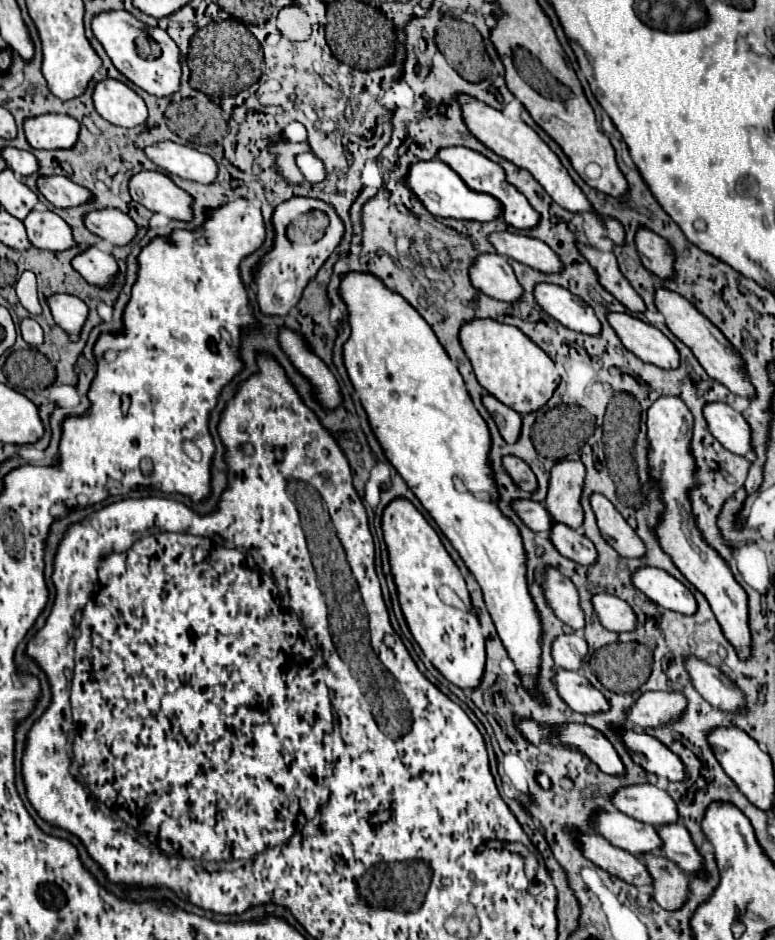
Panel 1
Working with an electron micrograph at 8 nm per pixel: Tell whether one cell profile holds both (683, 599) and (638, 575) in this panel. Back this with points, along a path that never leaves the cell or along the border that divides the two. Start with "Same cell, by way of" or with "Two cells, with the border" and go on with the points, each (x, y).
Same cell, by way of (682, 600), (666, 599), (656, 581)

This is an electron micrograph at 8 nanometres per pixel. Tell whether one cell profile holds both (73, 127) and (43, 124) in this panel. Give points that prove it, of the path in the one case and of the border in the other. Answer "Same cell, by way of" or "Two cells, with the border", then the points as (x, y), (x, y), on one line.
Same cell, by way of (58, 125)

